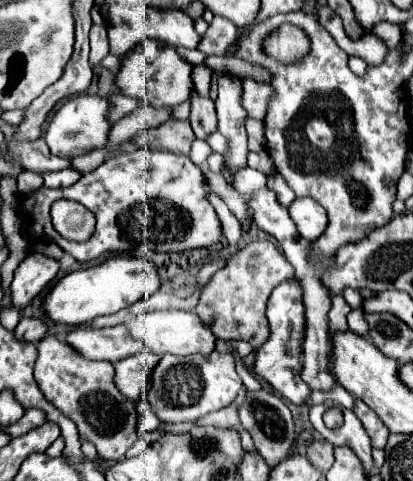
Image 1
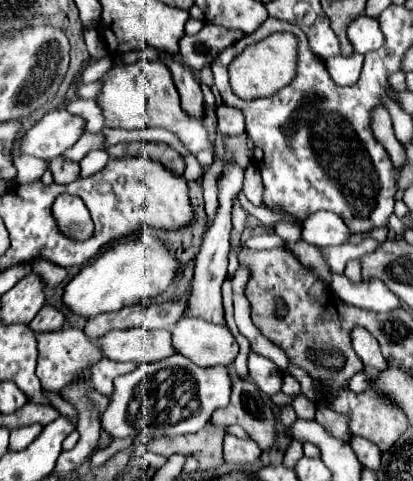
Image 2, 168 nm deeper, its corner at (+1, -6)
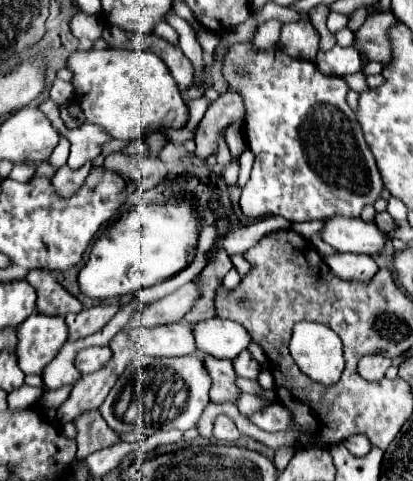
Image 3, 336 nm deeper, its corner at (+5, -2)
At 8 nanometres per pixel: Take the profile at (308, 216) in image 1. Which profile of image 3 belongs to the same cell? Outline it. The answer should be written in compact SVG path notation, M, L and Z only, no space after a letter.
M333 216L325 220L325 228L321 236L327 244L331 244L339 252L353 252L353 254L369 254L375 256L385 246L385 234L375 228L375 224L365 222L361 218L345 218Z

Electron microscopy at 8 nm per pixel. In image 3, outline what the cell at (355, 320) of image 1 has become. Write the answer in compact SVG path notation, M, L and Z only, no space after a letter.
M363 356L359 360L359 374L369 382L379 382L385 370L391 366L391 358L385 356Z

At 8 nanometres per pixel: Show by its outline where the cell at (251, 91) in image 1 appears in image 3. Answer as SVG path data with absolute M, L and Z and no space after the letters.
M239 92L221 94L211 104L205 118L201 120L199 134L195 136L195 142L197 142L195 154L197 154L197 158L205 160L207 156L211 156L215 152L217 138L219 138L221 130L225 130L235 120L241 120L243 116L245 116L245 108L243 108L243 98L239 96Z

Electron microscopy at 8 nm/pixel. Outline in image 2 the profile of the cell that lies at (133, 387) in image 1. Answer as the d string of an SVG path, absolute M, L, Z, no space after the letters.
M103 358L101 362L97 362L93 368L91 368L91 382L93 386L105 394L105 396L111 396L111 392L115 392L115 386L113 386L113 380L117 376L123 376L127 372L133 372L137 368L135 362L113 362L113 360L107 360Z

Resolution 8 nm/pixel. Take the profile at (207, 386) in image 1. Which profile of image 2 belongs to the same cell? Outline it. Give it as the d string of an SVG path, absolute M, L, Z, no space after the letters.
M181 354L167 360L141 364L127 376L115 380L115 394L103 414L103 430L113 438L139 436L151 432L153 436L177 436L199 432L217 408L225 408L231 396L231 372L227 366L201 368Z

